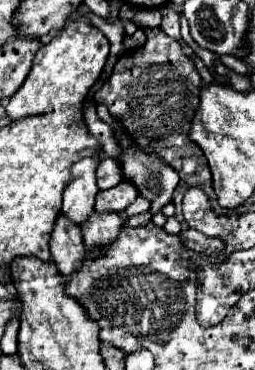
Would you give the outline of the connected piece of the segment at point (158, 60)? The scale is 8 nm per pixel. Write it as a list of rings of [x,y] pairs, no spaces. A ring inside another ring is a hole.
[[[144,28],[144,34],[146,34],[146,44],[140,46],[138,50],[126,52],[126,54],[122,54],[122,56],[118,58],[118,62],[116,62],[116,66],[114,66],[110,78],[108,78],[108,80],[102,84],[102,88],[94,94],[94,100],[96,100],[96,104],[108,106],[108,112],[110,112],[116,120],[120,120],[120,122],[124,124],[124,128],[128,130],[130,136],[134,136],[134,142],[136,142],[138,146],[146,144],[146,146],[142,146],[142,150],[144,150],[146,154],[156,154],[156,156],[160,156],[160,160],[164,160],[164,162],[166,162],[168,166],[172,166],[178,174],[182,174],[182,180],[180,180],[178,188],[174,190],[174,200],[172,200],[172,204],[176,206],[174,218],[182,224],[182,210],[180,210],[180,208],[182,208],[182,196],[184,196],[184,192],[186,192],[190,186],[202,188],[202,190],[208,194],[210,202],[214,202],[214,208],[218,210],[218,206],[216,206],[216,194],[214,194],[212,184],[210,184],[210,170],[208,170],[208,162],[206,162],[206,158],[204,158],[204,152],[200,150],[200,146],[198,146],[196,142],[192,142],[192,140],[188,138],[188,130],[190,130],[190,126],[192,126],[192,118],[194,118],[194,114],[196,114],[196,110],[198,110],[198,106],[200,106],[200,84],[202,84],[202,78],[200,78],[200,74],[196,72],[192,60],[190,60],[188,56],[184,56],[180,44],[178,44],[174,38],[170,38],[168,34],[164,34],[160,28]],[[182,166],[196,166],[196,170],[194,170],[192,174],[184,174],[184,172],[182,172]]]

